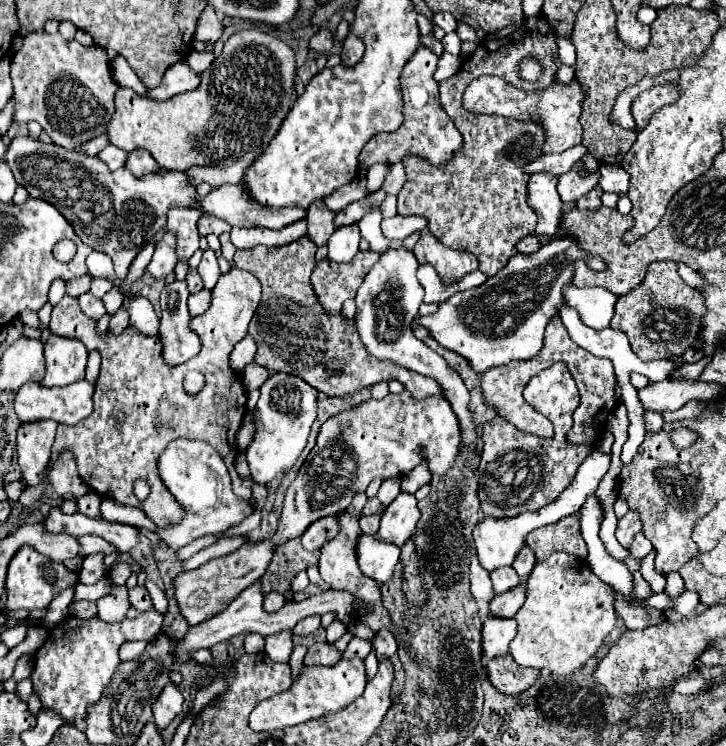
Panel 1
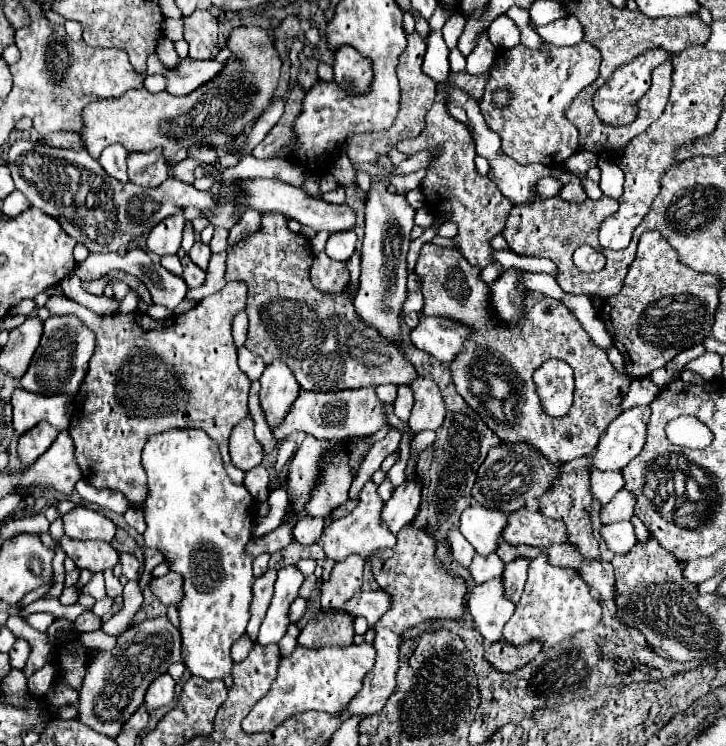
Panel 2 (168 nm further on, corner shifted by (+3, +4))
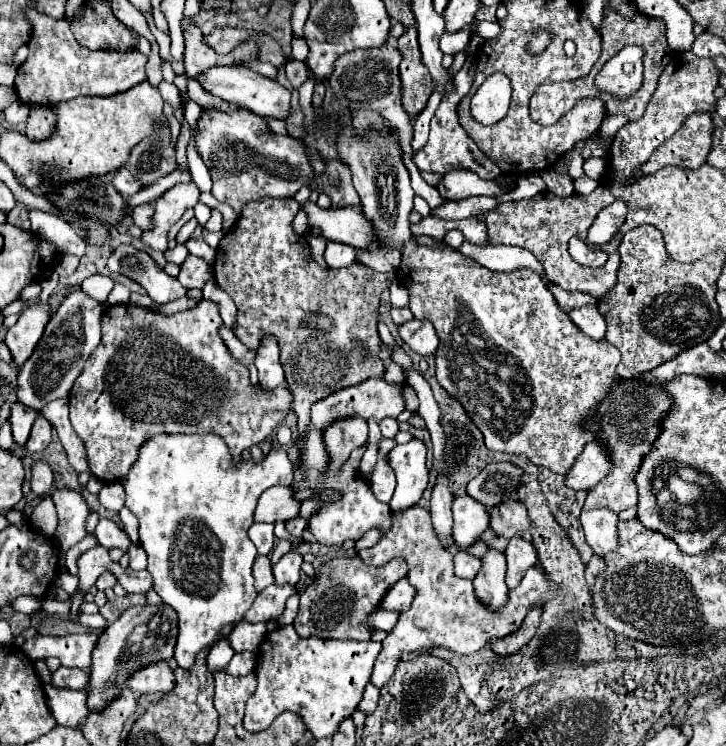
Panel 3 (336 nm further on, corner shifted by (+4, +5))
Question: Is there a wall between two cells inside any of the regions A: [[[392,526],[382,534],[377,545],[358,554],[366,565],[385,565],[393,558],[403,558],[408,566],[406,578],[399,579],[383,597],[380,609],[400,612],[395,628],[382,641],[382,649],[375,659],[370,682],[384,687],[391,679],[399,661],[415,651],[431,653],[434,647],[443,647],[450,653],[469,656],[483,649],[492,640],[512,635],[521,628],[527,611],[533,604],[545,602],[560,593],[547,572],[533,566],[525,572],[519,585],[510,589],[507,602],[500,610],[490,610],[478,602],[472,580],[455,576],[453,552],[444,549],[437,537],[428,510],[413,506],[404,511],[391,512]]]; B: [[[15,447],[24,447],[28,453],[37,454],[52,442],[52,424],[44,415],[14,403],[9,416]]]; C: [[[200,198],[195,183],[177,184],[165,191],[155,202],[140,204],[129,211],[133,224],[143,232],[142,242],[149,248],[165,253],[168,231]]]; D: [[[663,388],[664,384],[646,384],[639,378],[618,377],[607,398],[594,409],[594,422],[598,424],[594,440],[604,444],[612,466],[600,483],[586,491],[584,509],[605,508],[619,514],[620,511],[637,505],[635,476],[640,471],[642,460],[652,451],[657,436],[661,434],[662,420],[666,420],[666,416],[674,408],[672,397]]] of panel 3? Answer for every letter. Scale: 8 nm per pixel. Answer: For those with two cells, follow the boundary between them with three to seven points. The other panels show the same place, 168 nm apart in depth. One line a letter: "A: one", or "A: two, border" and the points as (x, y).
A: two, border (407, 577), (415, 589), (415, 593), (410, 607), (400, 612)
B: two, border (38, 413), (32, 423), (24, 446)
C: two, border (154, 202), (152, 226), (143, 232)
D: one

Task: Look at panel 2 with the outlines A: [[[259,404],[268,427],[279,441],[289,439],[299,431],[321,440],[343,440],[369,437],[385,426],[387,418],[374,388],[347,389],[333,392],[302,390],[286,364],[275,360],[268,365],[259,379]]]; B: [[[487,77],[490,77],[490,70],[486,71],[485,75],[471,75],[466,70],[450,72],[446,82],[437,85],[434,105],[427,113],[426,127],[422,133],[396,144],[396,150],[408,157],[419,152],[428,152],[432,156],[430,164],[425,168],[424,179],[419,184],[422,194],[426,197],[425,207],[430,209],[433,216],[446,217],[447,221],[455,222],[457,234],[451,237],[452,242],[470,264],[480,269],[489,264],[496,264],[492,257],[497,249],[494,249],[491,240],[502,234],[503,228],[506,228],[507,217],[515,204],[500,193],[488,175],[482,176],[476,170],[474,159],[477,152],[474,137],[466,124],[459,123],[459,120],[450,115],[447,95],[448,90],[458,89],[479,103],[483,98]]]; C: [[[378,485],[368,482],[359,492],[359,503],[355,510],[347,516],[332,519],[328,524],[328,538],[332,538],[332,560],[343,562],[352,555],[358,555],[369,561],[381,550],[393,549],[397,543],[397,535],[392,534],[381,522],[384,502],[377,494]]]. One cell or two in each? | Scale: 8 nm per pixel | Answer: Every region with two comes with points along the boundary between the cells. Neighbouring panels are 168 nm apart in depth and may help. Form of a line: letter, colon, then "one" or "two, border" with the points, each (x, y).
A: two, border (301, 389), (281, 422), (271, 429)
B: one
C: one

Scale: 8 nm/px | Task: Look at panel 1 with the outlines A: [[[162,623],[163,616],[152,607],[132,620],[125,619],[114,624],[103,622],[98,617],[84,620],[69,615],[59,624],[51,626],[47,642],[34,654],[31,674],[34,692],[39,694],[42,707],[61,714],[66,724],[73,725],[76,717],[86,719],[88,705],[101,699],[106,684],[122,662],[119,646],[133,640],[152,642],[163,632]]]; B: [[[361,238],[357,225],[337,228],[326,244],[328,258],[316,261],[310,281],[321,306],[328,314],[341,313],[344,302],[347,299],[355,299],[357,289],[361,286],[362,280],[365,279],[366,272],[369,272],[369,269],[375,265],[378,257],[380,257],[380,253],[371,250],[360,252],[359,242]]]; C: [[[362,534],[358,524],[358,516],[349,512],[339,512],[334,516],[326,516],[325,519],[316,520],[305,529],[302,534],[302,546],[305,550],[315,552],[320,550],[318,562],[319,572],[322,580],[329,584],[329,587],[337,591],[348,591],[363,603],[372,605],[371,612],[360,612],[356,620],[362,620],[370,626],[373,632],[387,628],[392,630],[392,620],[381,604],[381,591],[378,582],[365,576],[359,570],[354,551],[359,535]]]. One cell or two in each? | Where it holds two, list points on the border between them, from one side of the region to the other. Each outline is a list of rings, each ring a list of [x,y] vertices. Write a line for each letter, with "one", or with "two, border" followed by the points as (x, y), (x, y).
A: one
B: two, border (359, 252), (348, 262), (335, 261), (328, 256)
C: two, border (336, 515), (337, 532), (320, 549)

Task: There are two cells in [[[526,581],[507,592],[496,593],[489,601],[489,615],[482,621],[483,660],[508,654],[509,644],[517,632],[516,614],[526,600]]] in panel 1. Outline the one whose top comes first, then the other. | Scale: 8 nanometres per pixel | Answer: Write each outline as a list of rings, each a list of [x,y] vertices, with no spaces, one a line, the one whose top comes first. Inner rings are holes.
[[[526,581],[520,582],[515,588],[510,588],[507,592],[496,593],[489,601],[489,613],[492,616],[514,618],[519,608],[523,606],[526,600]]]
[[[489,613],[482,621],[481,649],[483,660],[491,660],[496,656],[508,654],[509,644],[517,632],[516,617],[504,618]]]

